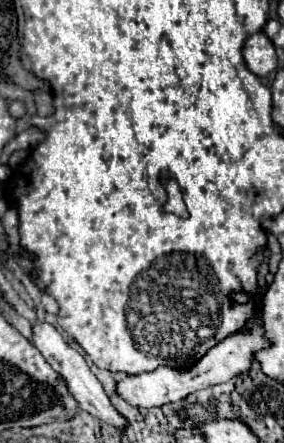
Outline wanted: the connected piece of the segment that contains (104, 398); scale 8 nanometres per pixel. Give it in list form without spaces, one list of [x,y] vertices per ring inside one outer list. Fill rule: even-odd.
[[[38,321],[38,323],[32,327],[32,331],[34,331],[34,335],[32,335],[34,347],[44,355],[44,359],[52,365],[52,369],[66,381],[66,387],[68,387],[70,395],[76,399],[78,409],[88,411],[90,415],[94,415],[94,417],[98,417],[98,419],[102,419],[102,421],[106,421],[106,423],[112,423],[112,425],[116,425],[116,427],[122,427],[126,421],[124,421],[124,419],[114,411],[114,407],[110,405],[110,399],[108,399],[108,395],[104,393],[100,381],[98,381],[96,375],[88,369],[84,357],[64,341],[64,337],[56,331],[56,327]]]

